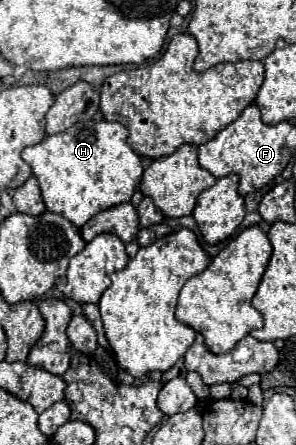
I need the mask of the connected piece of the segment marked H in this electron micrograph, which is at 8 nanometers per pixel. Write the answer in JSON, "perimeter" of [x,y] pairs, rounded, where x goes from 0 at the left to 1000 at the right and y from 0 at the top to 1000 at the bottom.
{"perimeter":[[[375,272],[253,276],[213,299],[159,303],[139,321],[78,335],[78,362],[91,362],[105,371],[111,393],[132,407],[152,465],[172,479],[213,483],[260,510],[280,510],[314,483],[328,483],[348,470],[443,452],[449,429],[470,416],[476,393],[483,393],[476,353],[456,348],[456,339],[429,326],[429,290],[409,276],[375,276]]]}

